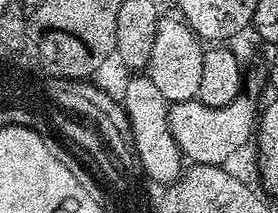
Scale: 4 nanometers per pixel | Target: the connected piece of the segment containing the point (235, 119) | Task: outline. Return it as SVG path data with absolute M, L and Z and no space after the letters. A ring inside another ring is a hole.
M248 93L235 97L225 107L212 107L195 98L191 101L174 103L169 109L169 124L171 137L179 145L182 156L190 164L215 165L216 167L228 164L232 155L237 155L245 146L250 146L255 135L255 128L259 122L259 103Z

